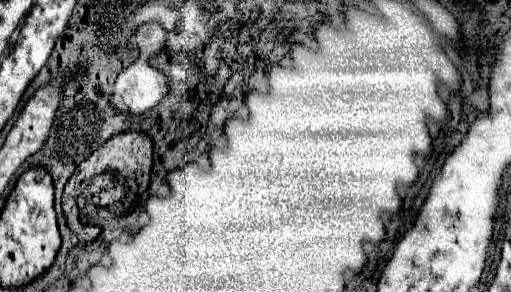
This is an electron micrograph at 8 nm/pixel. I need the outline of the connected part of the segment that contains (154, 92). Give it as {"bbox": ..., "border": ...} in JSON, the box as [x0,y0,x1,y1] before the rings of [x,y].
{"bbox":[112,56,170,114],"border":[[[142,56],[116,78],[112,106],[126,114],[144,114],[158,106],[168,90],[170,80],[166,74],[152,68]]]}

